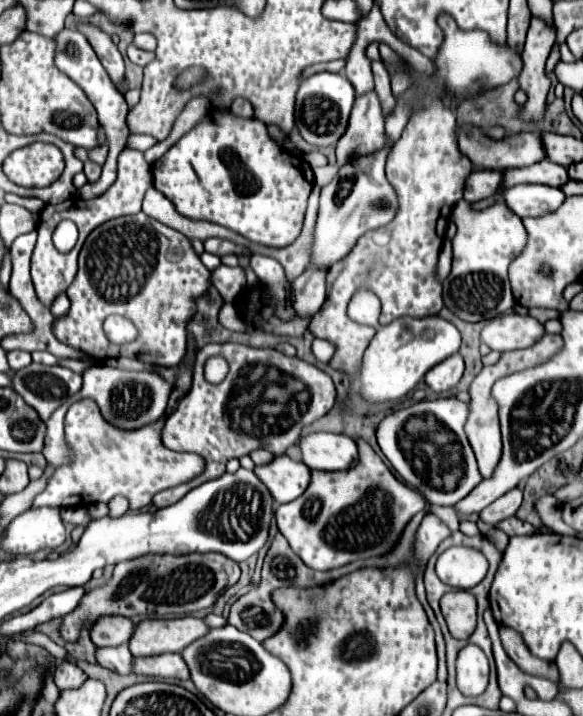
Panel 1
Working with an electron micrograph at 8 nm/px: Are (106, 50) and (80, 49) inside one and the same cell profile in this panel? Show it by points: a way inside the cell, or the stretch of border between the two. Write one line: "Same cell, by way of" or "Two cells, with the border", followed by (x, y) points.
Two cells, with the border (78, 30), (83, 33), (93, 46), (97, 57), (101, 60), (117, 91), (123, 93)

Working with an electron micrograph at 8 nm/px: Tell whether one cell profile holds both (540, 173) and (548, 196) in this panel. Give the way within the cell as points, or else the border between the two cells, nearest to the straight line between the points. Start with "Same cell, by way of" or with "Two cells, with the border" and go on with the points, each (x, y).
Two cells, with the border (503, 190), (509, 190), (511, 187), (514, 187), (515, 185), (525, 183), (541, 184), (548, 185), (549, 187), (560, 188)

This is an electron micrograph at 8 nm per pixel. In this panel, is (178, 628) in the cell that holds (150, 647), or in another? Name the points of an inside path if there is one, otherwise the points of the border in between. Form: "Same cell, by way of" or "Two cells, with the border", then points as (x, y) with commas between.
Same cell, by way of (163, 643)

